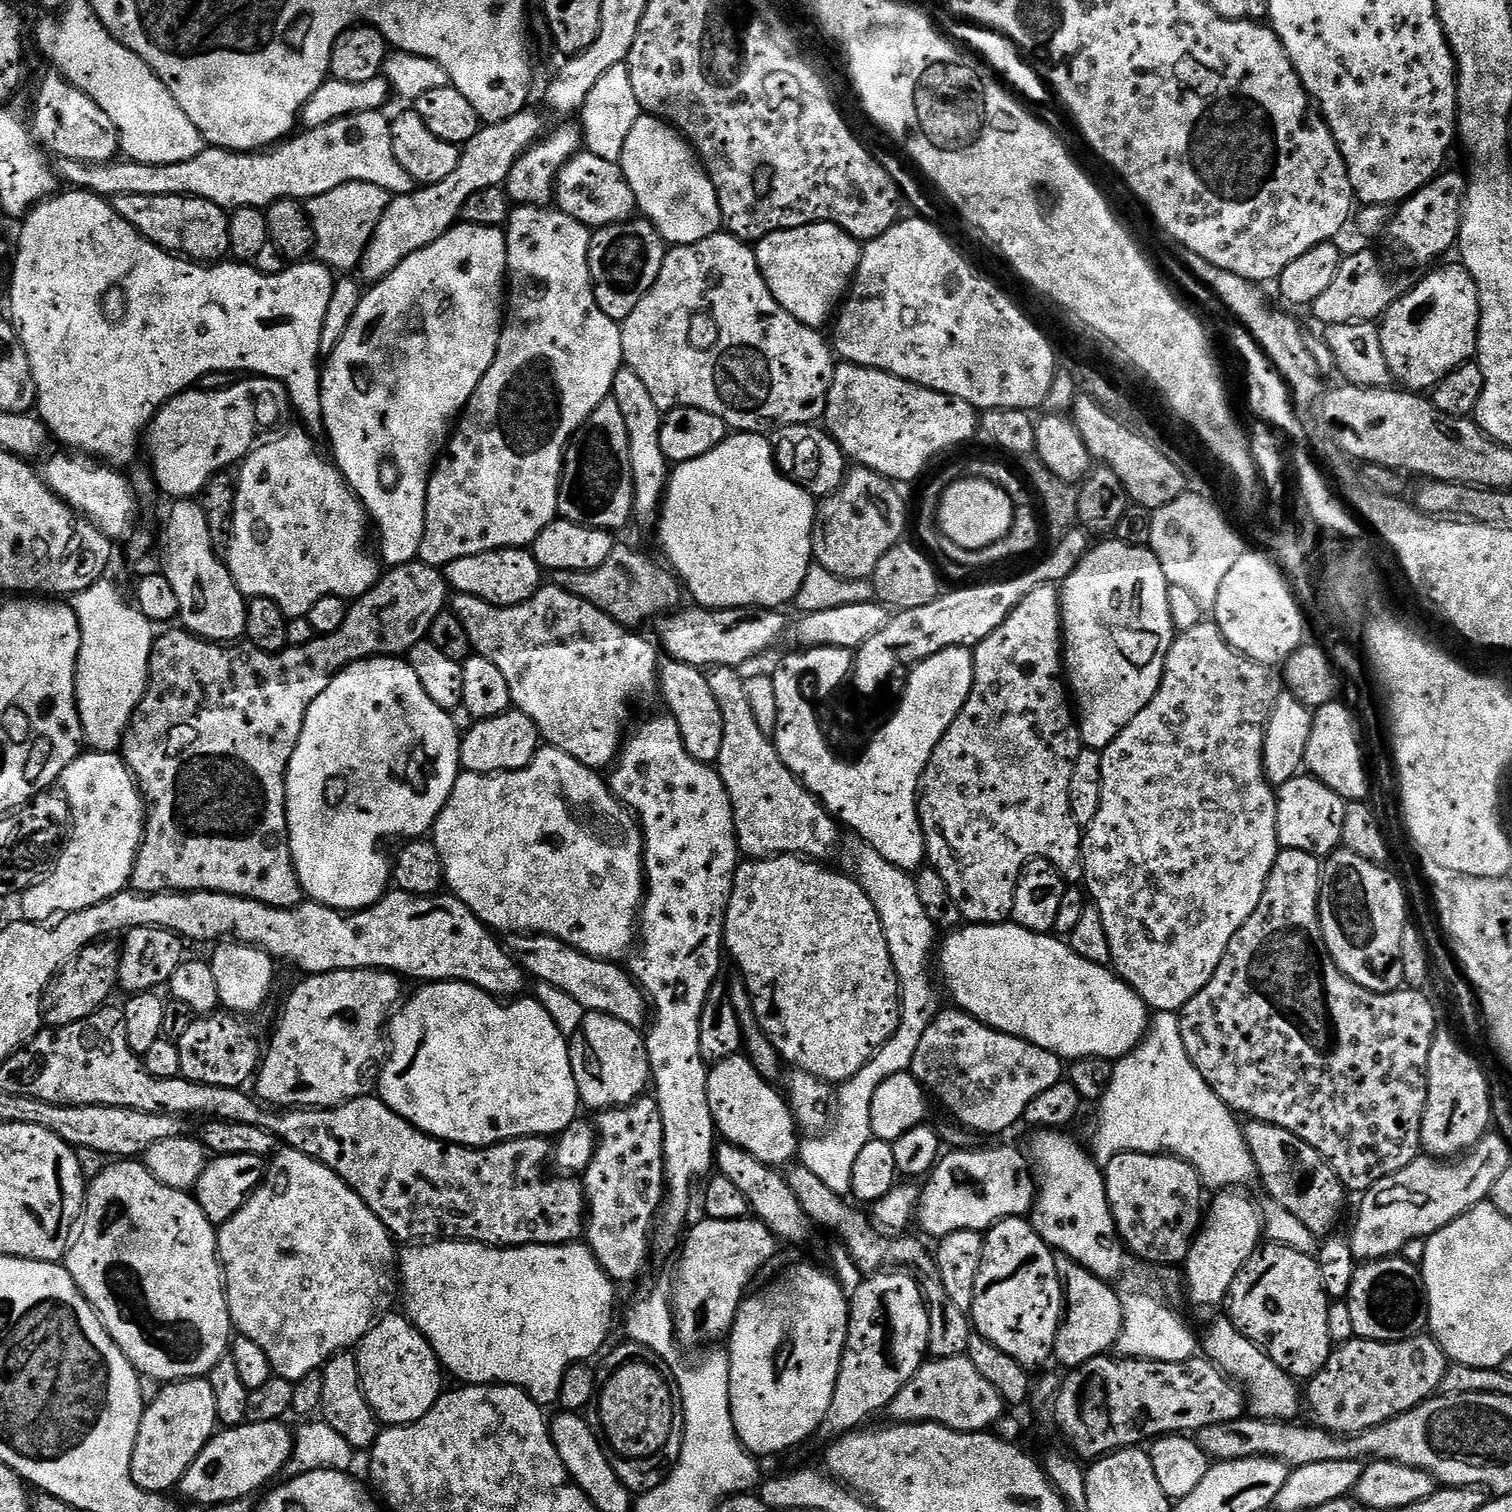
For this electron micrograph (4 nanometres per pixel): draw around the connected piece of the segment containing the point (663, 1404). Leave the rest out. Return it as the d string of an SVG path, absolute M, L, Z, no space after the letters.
M623 1343L604 1360L606 1367L620 1369L609 1380L603 1370L596 1373L596 1399L587 1409L586 1419L610 1466L614 1466L614 1474L618 1474L629 1492L643 1494L660 1485L678 1462L684 1441L684 1411L676 1379L665 1360L658 1358L658 1354L654 1354L643 1344Z

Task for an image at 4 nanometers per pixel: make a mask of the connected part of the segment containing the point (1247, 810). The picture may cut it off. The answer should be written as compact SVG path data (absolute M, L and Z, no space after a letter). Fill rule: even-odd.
M1205 622L1194 626L1194 630L1179 633L1172 641L1172 649L1166 658L1162 682L1150 698L1150 702L1110 742L1110 746L1100 752L1102 758L1102 806L1094 822L1087 825L1082 836L1082 855L1084 858L1083 887L1091 903L1100 912L1102 926L1106 926L1106 938L1110 942L1111 967L1117 976L1129 984L1144 999L1149 1009L1156 1012L1179 1013L1214 978L1230 938L1242 930L1242 926L1258 910L1270 870L1274 870L1276 855L1281 847L1278 842L1277 789L1264 772L1264 734L1269 727L1272 712L1277 708L1282 695L1282 684L1271 667L1259 664L1235 652L1226 642L1215 622Z

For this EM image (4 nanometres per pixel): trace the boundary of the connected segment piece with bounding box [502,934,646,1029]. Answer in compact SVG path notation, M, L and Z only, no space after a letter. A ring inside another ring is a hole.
M508 934L503 937L504 949L512 955L512 959L524 969L533 981L558 986L558 990L566 990L578 1006L582 1006L585 1013L597 1012L606 1014L610 1018L618 1018L618 1022L626 1022L626 1026L643 1029L646 1024L646 997L643 988L633 980L627 967L619 968L619 963L610 960L600 960L597 956L587 956L579 952L574 946L562 942L553 936L541 936L539 934Z

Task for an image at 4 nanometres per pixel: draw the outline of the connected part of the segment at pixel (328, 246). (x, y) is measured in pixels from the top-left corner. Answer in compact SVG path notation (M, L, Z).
M350 182L307 201L308 217L312 219L316 239L315 259L340 274L351 273L351 268L359 269L374 230L382 214L386 214L389 199L390 193L382 190L382 186Z

